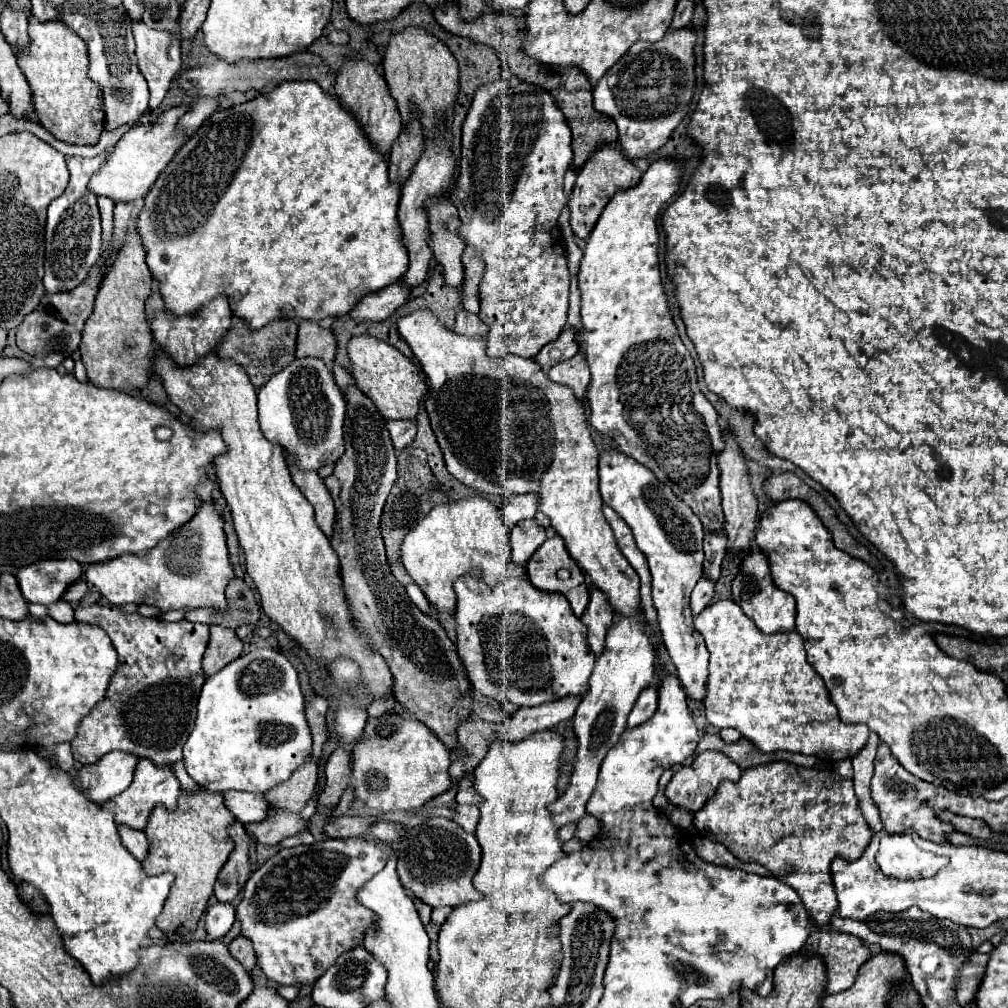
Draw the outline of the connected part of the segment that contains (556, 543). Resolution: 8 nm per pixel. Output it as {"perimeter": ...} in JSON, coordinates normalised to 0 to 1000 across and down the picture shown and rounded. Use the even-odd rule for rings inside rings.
{"perimeter":[[[548,533],[544,537],[538,539],[538,545],[534,545],[534,549],[530,549],[530,553],[526,553],[524,561],[522,561],[522,566],[524,566],[524,574],[528,580],[532,580],[534,584],[538,586],[554,586],[558,588],[563,596],[565,596],[565,602],[569,606],[571,612],[575,612],[581,604],[581,596],[583,596],[583,586],[581,586],[581,572],[577,568],[577,564],[573,563],[573,559],[565,553],[558,533]]]}

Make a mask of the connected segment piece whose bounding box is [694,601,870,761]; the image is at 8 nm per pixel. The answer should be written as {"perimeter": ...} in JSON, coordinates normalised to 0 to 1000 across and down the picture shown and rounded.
{"perimeter":[[[710,596],[688,612],[688,622],[700,636],[704,646],[704,662],[700,676],[698,703],[708,721],[730,721],[736,731],[746,735],[754,745],[788,745],[808,749],[815,755],[833,755],[847,751],[861,735],[861,721],[841,719],[833,715],[829,699],[825,697],[815,672],[800,656],[798,636],[790,626],[772,626],[766,630],[756,628],[744,612],[740,612],[730,596]]]}

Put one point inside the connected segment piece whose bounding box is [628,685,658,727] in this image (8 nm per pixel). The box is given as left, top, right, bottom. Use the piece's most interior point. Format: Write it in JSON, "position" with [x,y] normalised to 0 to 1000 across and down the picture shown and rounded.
{"position":[641,698]}

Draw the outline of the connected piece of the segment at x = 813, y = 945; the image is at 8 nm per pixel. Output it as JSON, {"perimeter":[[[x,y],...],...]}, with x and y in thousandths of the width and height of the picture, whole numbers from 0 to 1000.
{"perimeter":[[[825,922],[806,924],[798,941],[800,945],[815,947],[821,967],[819,985],[831,985],[847,977],[853,959],[865,947],[855,932]]]}

